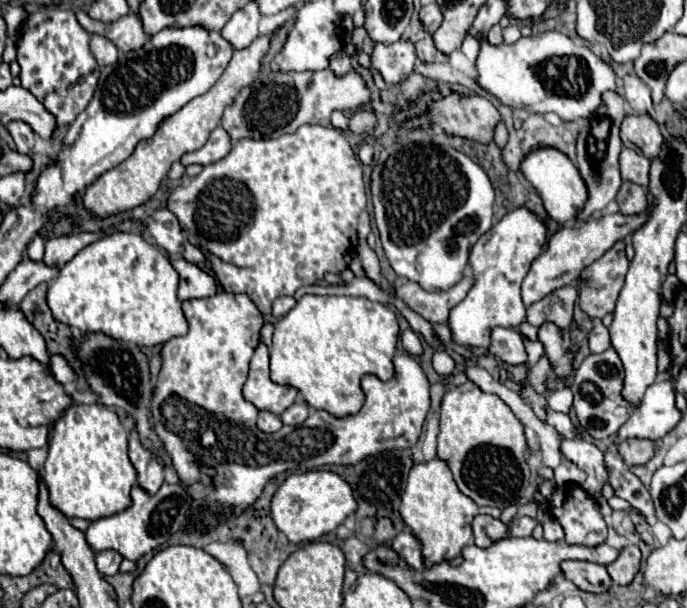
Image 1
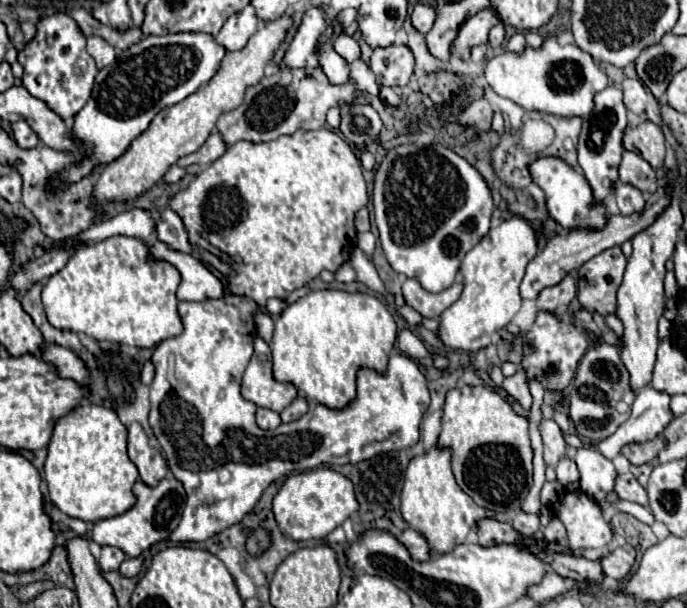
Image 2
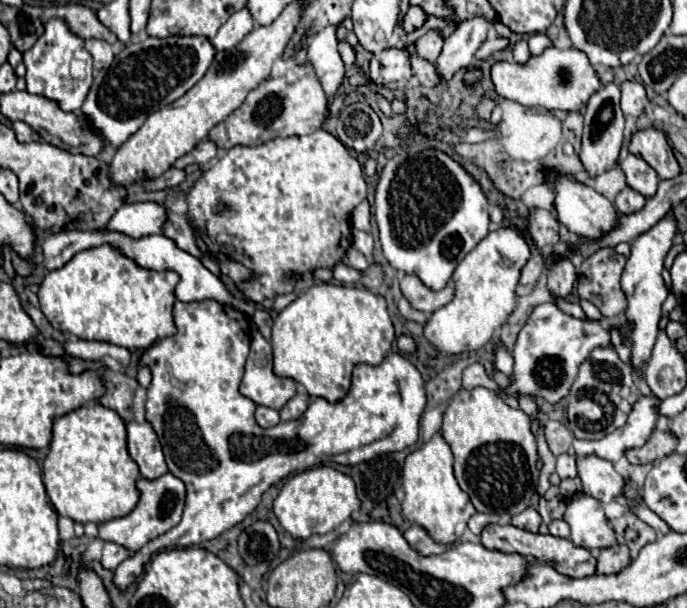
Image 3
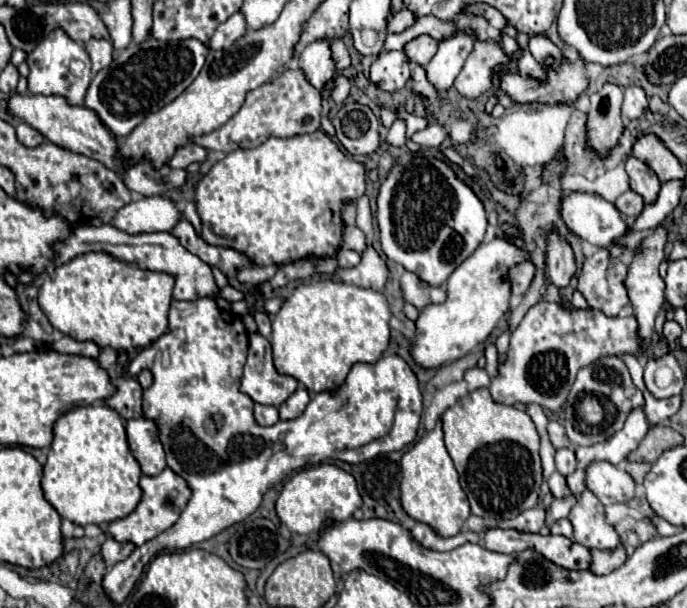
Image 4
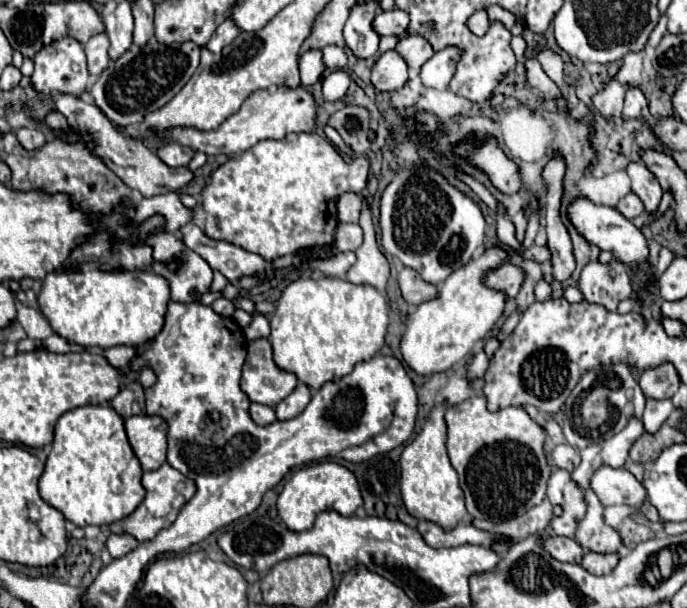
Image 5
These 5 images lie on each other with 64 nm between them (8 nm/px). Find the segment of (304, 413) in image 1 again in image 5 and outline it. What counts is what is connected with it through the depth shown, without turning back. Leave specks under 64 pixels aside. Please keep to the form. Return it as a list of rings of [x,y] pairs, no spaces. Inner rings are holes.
[[[298,384],[298,388],[276,406],[278,420],[290,420],[290,418],[298,416],[304,410],[304,406],[308,404],[308,398],[310,398],[308,386],[306,384]]]

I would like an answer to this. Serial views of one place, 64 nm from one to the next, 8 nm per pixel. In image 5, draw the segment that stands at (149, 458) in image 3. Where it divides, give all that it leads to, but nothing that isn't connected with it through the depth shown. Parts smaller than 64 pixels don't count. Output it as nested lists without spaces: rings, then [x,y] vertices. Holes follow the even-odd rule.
[[[130,416],[124,420],[126,434],[144,472],[154,472],[166,462],[166,424],[158,416]]]

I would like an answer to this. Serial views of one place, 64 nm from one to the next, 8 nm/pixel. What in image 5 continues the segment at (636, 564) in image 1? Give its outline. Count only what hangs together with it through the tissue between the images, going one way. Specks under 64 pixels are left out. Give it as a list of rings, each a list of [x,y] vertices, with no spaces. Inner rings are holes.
[[[586,550],[584,552],[584,560],[582,560],[582,566],[592,572],[592,574],[608,574],[616,568],[620,560],[620,554],[618,552],[612,552],[612,554],[598,554],[598,552],[590,552]]]

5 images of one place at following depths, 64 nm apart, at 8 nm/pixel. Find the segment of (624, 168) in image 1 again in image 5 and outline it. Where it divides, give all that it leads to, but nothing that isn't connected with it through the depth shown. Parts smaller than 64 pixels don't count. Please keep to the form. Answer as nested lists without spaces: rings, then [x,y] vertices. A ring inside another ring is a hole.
[[[642,160],[630,162],[626,172],[632,180],[632,192],[640,196],[640,200],[644,202],[648,212],[656,212],[656,204],[660,204],[660,196],[662,196],[662,188],[660,188],[656,176],[646,168],[646,164]]]

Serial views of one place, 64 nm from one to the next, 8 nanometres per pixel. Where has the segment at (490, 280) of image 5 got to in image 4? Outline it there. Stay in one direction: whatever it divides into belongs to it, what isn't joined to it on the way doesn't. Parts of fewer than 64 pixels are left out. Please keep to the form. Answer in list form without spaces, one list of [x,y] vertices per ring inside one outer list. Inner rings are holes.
[[[526,260],[526,262],[518,264],[516,268],[512,268],[512,272],[510,272],[512,294],[516,294],[516,296],[526,294],[530,284],[532,284],[532,280],[534,280],[534,272],[536,272],[536,268],[534,268],[534,264],[530,260]]]

